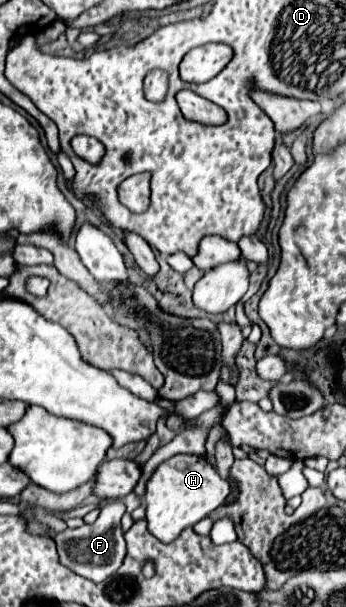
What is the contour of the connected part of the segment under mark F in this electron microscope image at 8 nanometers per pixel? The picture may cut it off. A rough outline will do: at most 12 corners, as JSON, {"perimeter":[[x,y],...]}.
{"perimeter":[[125,504],[57,532],[61,564],[93,582],[125,558]]}

